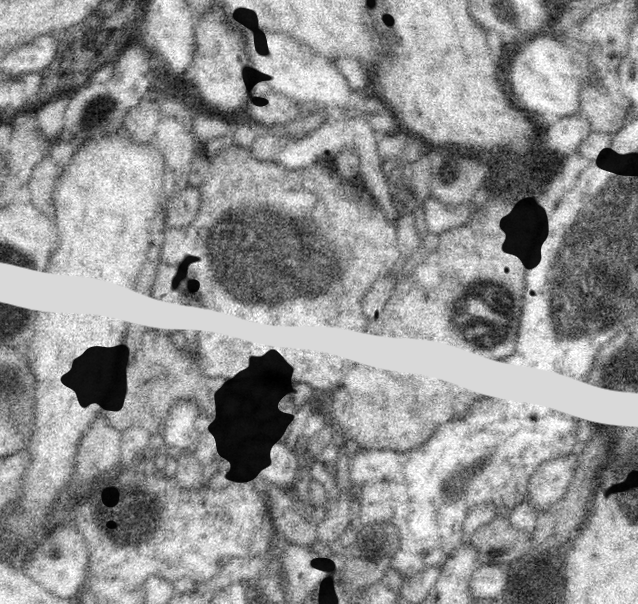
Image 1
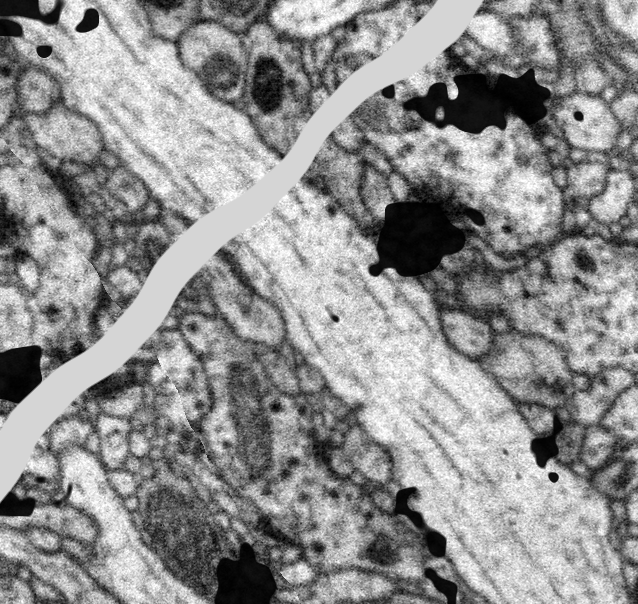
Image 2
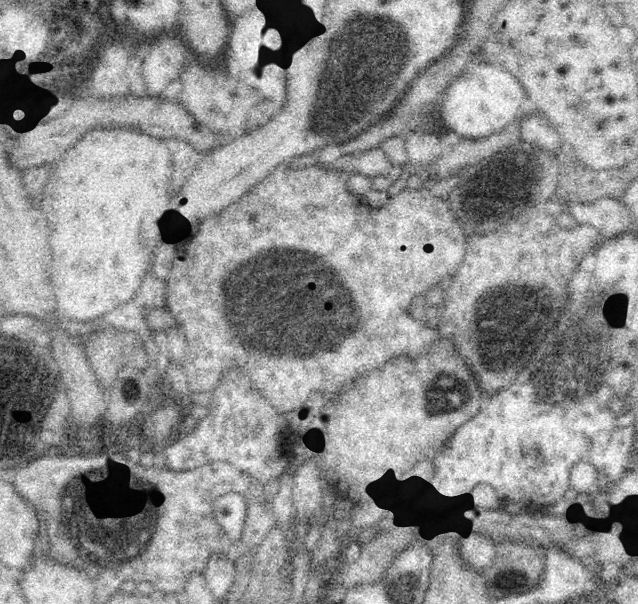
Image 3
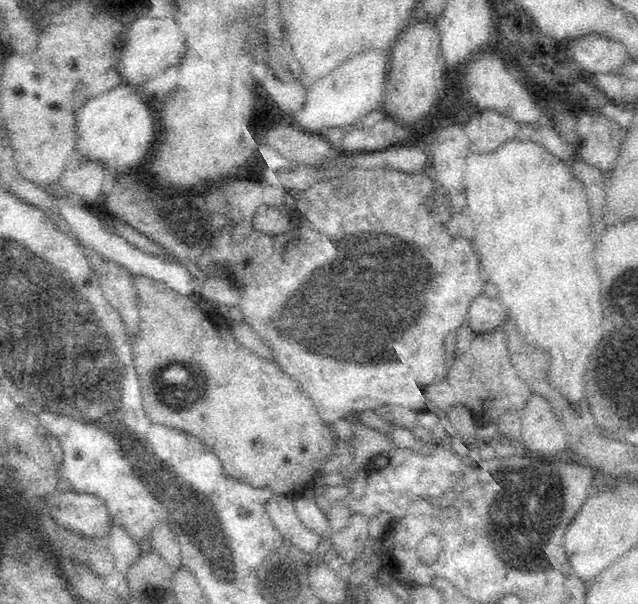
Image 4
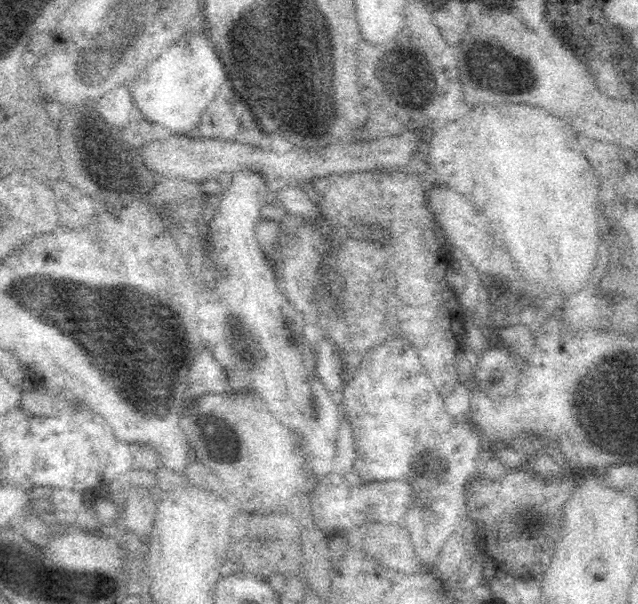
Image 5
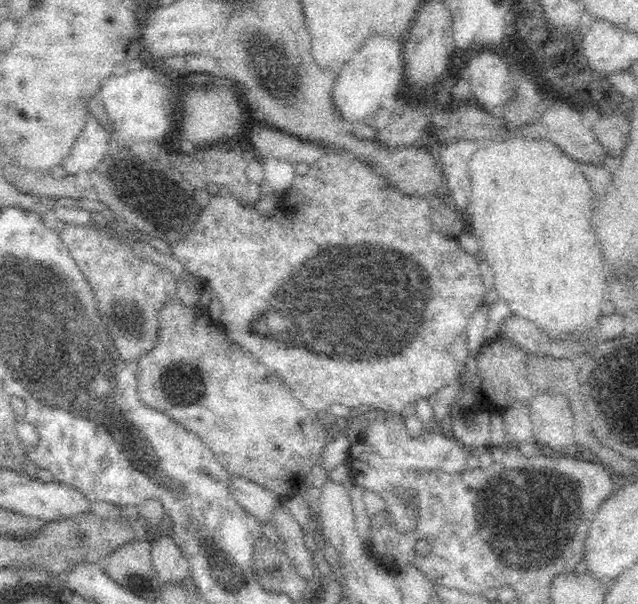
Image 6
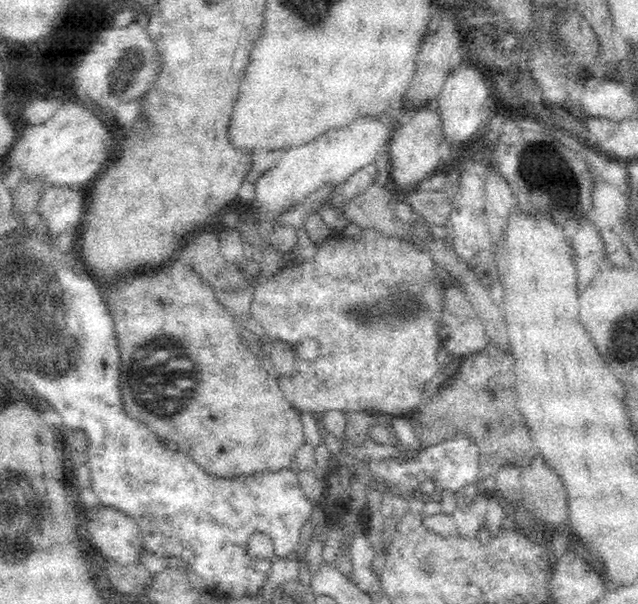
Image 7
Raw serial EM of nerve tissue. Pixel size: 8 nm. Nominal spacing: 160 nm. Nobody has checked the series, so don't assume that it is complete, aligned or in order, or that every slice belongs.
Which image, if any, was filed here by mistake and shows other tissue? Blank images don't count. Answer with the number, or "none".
2

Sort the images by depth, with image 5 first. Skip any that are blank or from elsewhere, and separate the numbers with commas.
5, 3, 6, 4, 1, 7

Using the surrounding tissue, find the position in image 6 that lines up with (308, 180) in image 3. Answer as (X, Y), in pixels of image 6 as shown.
(329, 180)

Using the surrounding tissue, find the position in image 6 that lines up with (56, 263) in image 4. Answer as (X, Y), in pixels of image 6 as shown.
(49, 254)

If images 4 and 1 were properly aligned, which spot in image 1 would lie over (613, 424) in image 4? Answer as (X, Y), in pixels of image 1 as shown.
(25, 439)

